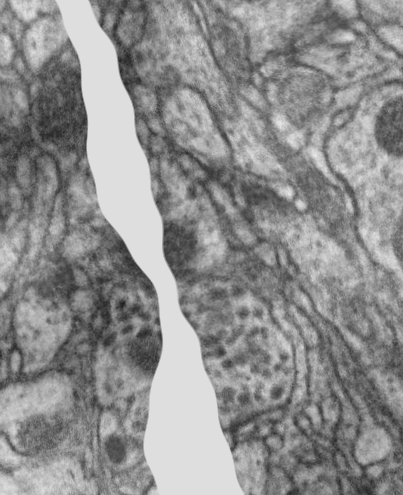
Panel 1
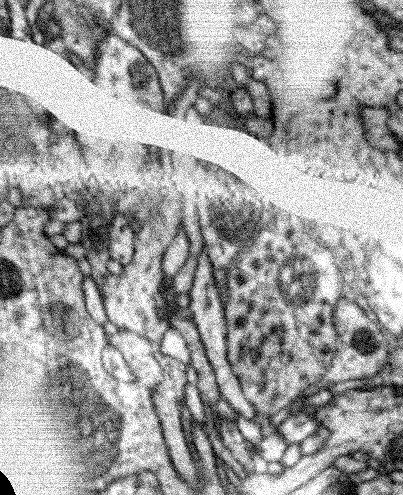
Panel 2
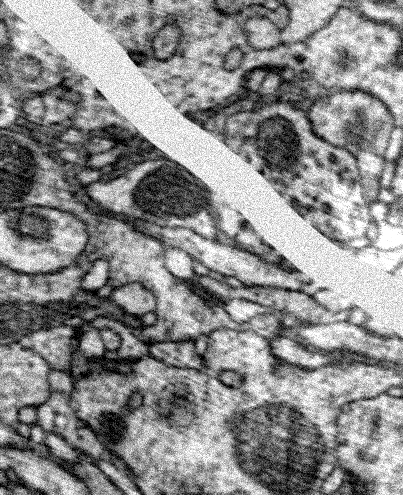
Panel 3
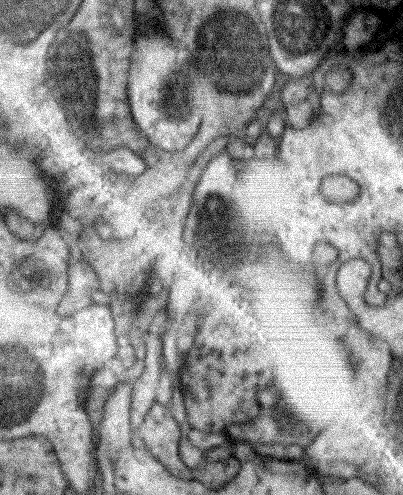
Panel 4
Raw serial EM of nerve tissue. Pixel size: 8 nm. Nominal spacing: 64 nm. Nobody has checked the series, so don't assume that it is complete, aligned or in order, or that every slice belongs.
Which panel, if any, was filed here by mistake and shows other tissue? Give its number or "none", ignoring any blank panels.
none

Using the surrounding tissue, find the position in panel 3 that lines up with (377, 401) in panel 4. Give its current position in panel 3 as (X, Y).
(381, 25)

